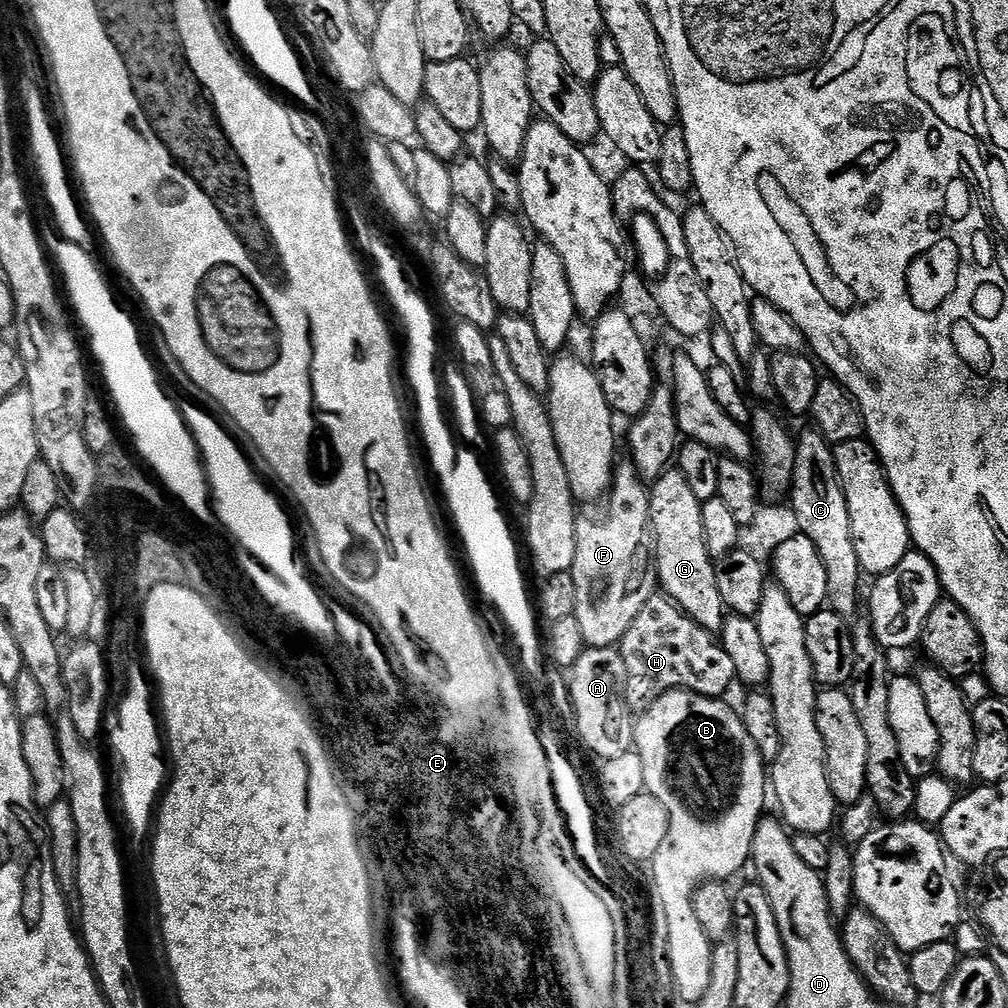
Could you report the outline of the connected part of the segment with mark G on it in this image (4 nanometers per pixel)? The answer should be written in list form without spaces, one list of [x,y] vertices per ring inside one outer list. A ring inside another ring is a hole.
[[[679,470],[662,473],[654,481],[648,497],[652,515],[656,579],[663,595],[673,600],[698,626],[707,632],[719,633],[724,626],[726,609],[722,594],[718,594],[716,566],[707,552],[703,536],[703,503],[694,496],[686,478]]]

